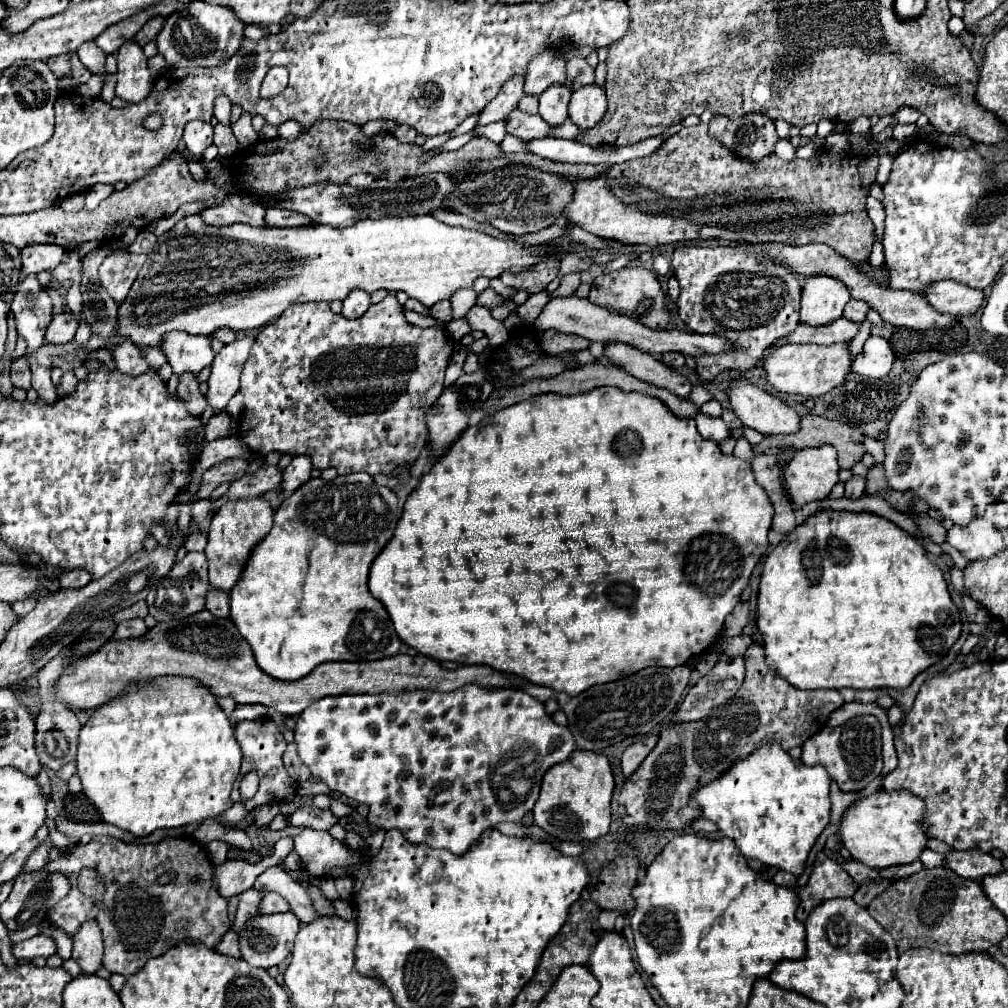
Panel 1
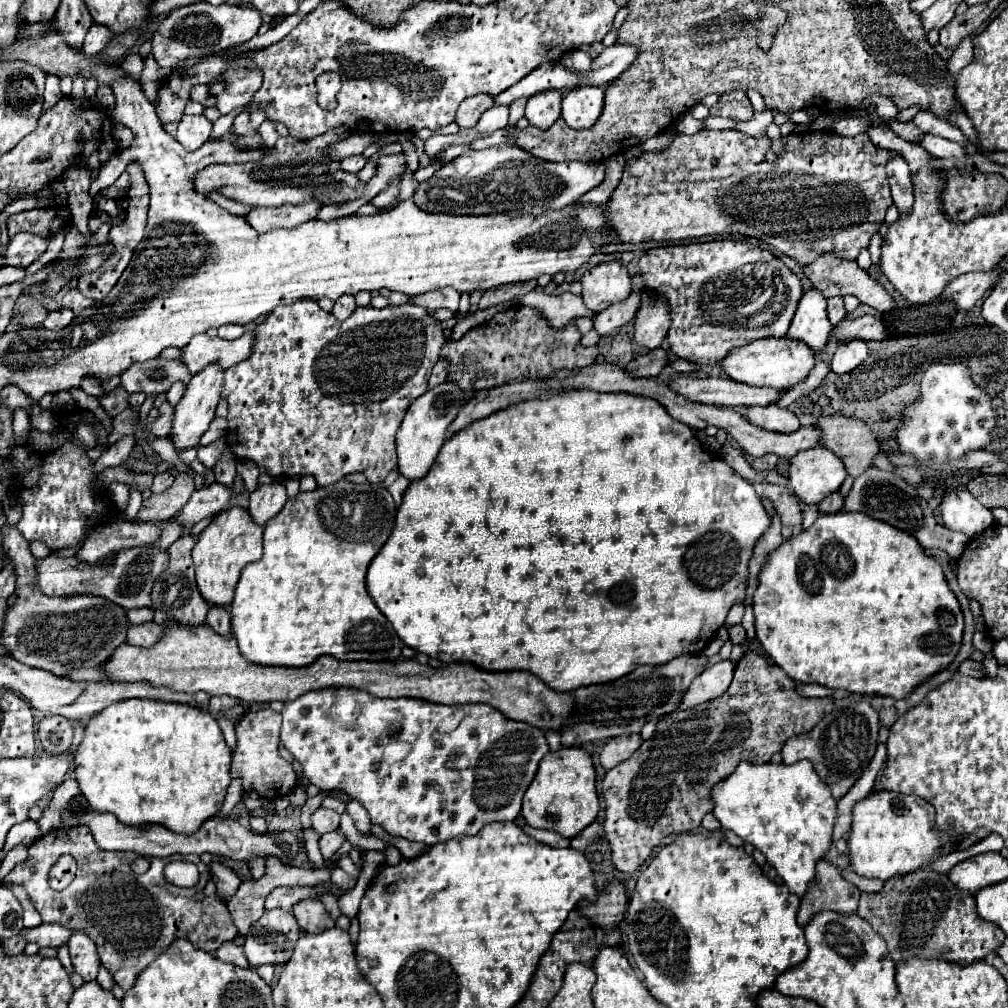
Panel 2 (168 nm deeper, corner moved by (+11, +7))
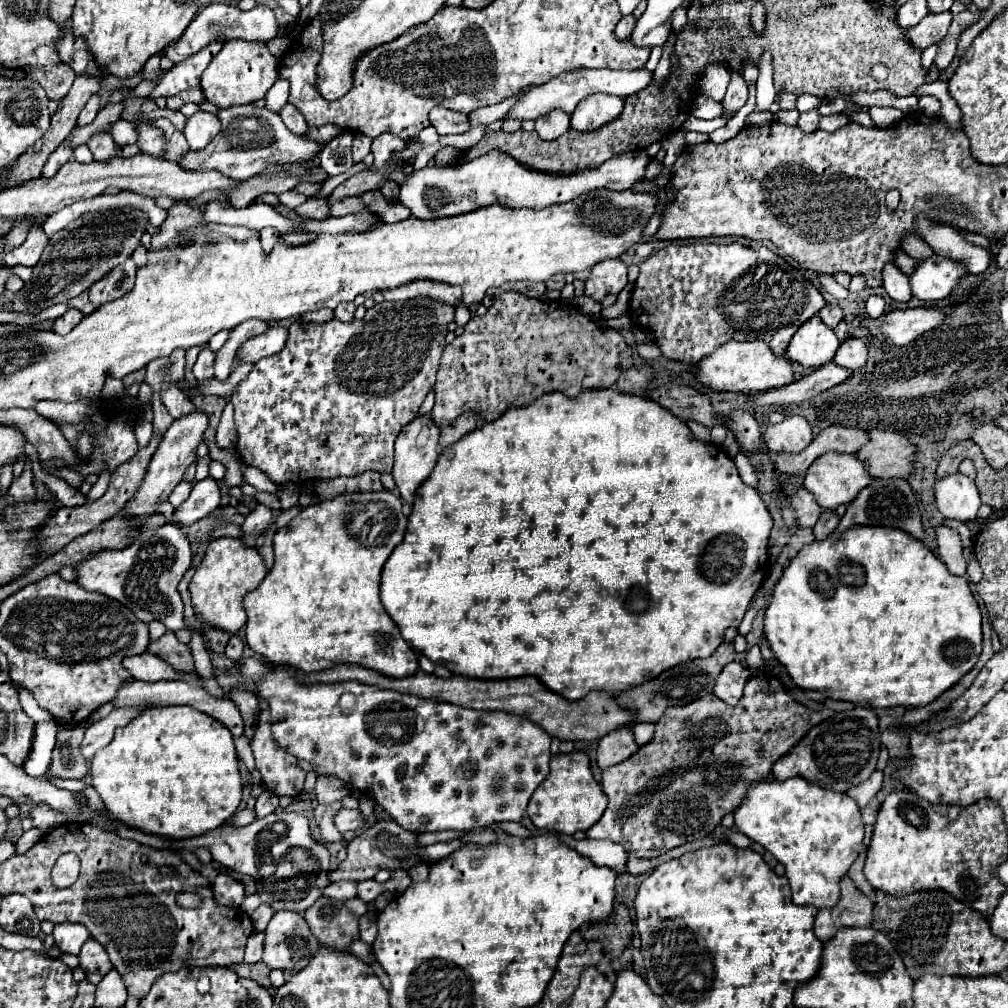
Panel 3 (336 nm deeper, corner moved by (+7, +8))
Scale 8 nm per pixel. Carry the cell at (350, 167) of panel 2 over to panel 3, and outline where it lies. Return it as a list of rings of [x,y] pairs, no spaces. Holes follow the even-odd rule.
[[[360,133],[354,135],[352,153],[354,153],[354,161],[356,161],[356,163],[360,163],[360,161],[370,153],[370,143],[372,143],[372,139],[368,139],[366,135],[360,135]]]

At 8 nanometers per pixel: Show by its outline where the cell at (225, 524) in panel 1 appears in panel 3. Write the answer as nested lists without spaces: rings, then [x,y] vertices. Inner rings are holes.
[[[220,537],[212,541],[190,583],[194,613],[200,617],[202,623],[214,629],[220,629],[232,635],[238,633],[246,623],[246,615],[242,607],[244,595],[254,587],[258,587],[264,575],[266,575],[266,569],[256,549],[244,547],[238,539],[232,539],[232,537]]]

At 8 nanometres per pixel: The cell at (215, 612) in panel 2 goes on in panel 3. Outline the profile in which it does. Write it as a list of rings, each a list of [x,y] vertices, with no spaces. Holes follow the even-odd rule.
[[[232,635],[230,637],[230,643],[226,647],[226,657],[230,661],[238,661],[242,657],[242,649],[244,649],[244,643],[240,641],[240,637],[238,635]]]

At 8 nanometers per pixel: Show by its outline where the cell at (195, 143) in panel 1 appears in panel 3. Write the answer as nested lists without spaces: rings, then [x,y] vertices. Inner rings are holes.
[[[198,111],[192,117],[188,117],[184,135],[188,139],[190,149],[204,149],[220,131],[220,119],[214,113]]]

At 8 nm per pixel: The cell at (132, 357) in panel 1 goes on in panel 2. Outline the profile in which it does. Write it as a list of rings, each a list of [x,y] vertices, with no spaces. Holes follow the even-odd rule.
[[[156,358],[152,362],[136,362],[132,368],[120,374],[120,384],[132,392],[144,394],[162,394],[166,392],[176,380],[188,384],[192,374],[180,360],[162,360]]]

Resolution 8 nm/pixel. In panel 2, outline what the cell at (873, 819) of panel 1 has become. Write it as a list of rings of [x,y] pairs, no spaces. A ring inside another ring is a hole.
[[[872,792],[852,808],[852,828],[848,832],[850,868],[866,878],[888,880],[890,876],[908,874],[942,854],[952,852],[956,836],[938,832],[934,826],[934,808],[920,796],[900,792]]]

